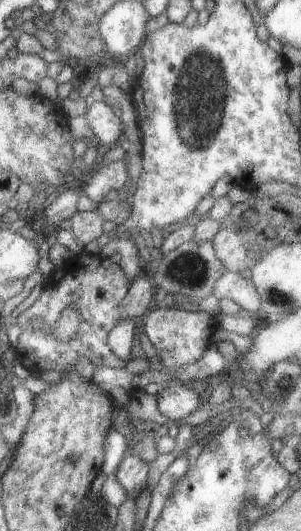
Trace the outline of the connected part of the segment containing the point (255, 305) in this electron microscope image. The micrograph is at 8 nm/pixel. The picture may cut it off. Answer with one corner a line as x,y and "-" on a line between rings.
240,272
225,273
213,283
210,295
220,299
229,299
236,303
244,313
255,312
259,309
259,295
250,279
244,278

